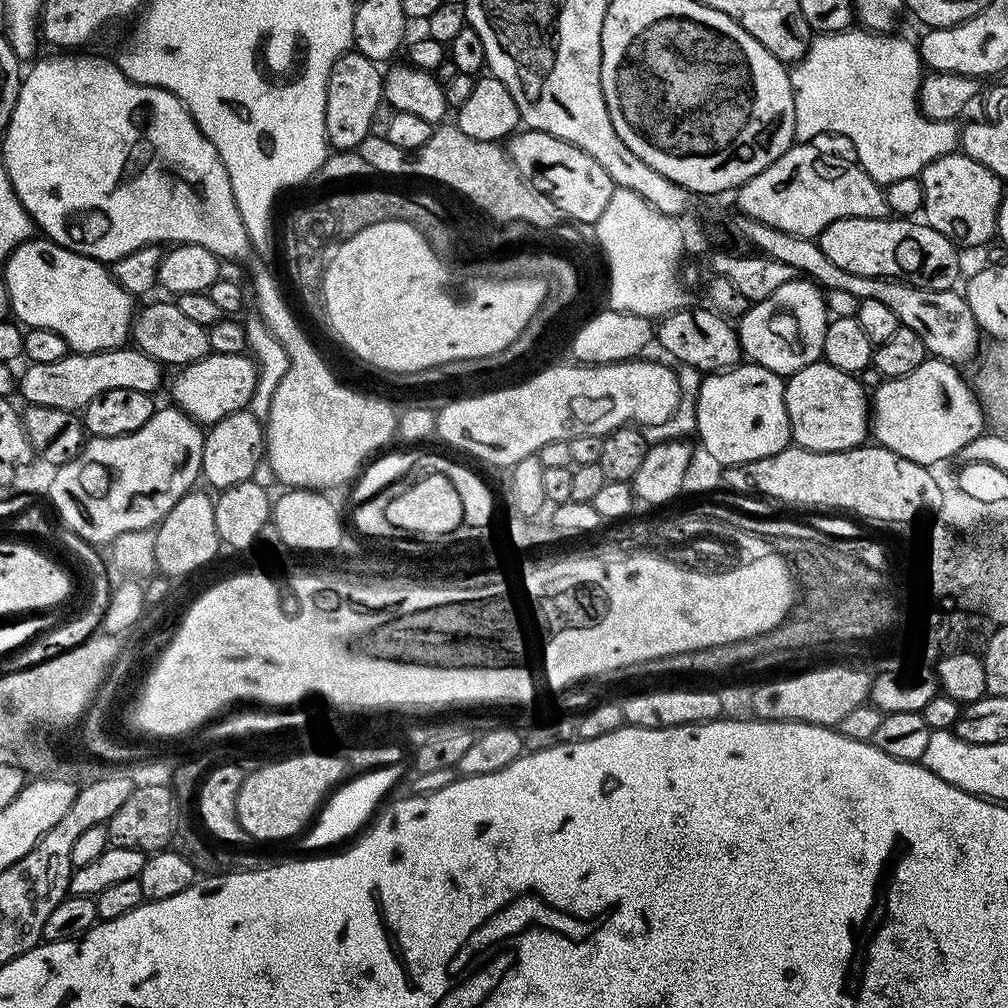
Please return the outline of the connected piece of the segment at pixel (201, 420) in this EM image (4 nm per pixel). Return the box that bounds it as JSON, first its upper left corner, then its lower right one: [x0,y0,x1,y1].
[171,352,256,426]

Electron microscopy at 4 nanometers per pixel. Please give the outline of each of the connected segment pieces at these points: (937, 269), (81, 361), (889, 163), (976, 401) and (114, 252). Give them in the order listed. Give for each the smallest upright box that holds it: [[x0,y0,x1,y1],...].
[[818,218,961,290],[18,346,163,412],[788,30,958,186],[870,358,986,466],[2,54,254,262]]

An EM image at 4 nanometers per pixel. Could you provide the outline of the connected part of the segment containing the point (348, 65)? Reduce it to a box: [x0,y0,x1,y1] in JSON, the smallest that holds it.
[326,50,383,151]

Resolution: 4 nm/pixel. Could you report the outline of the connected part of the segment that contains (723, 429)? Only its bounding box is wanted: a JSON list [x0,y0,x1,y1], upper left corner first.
[695,362,792,465]

